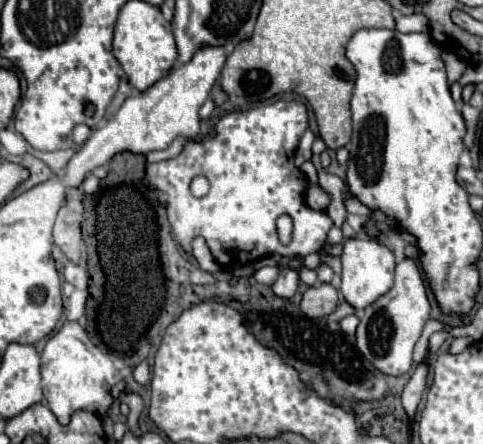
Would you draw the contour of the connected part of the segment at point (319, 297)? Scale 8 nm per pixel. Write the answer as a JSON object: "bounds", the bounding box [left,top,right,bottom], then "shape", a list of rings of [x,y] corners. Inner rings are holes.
{"bounds":[300,284,338,318],"shape":[[[322,284],[322,286],[312,286],[304,292],[300,310],[308,318],[322,318],[332,314],[336,310],[336,304],[338,304],[336,290],[330,284]]]}

